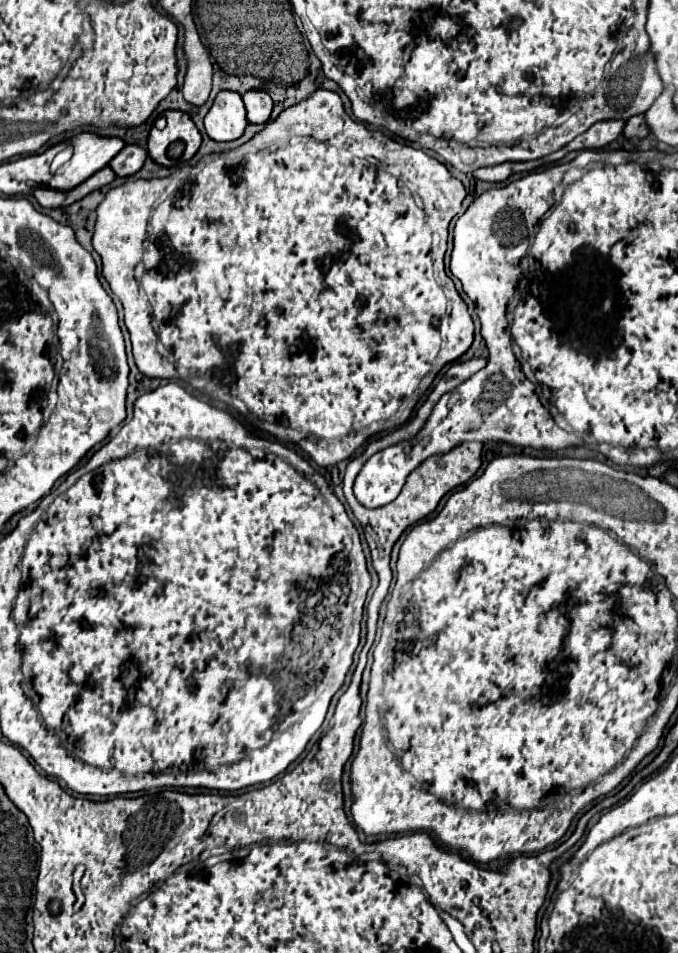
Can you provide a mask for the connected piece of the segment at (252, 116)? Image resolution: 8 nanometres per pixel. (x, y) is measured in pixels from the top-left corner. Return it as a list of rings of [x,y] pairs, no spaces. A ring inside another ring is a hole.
[[[259,88],[247,90],[243,94],[243,102],[247,108],[247,120],[249,122],[265,124],[269,120],[271,110],[273,110],[273,100],[271,100],[267,90],[259,90]]]

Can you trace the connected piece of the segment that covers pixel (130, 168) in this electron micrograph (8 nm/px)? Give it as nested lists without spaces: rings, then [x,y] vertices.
[[[129,144],[109,162],[109,166],[115,170],[117,176],[131,176],[131,174],[141,170],[147,156],[149,154],[147,154],[145,148],[141,148],[137,144]]]

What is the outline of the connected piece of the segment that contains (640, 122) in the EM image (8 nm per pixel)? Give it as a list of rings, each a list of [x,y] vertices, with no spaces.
[[[639,114],[639,116],[631,116],[625,124],[625,130],[623,134],[627,138],[633,138],[633,136],[639,136],[639,138],[645,138],[649,134],[649,126],[645,122],[645,114]]]

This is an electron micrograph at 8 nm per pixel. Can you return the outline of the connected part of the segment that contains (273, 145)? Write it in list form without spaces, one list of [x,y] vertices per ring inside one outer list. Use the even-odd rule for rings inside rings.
[[[317,88],[299,104],[285,108],[275,120],[269,120],[261,132],[257,132],[247,144],[243,144],[241,150],[259,150],[259,152],[253,152],[253,154],[239,152],[239,156],[225,154],[207,162],[199,162],[197,166],[183,166],[167,178],[127,180],[121,186],[111,188],[107,196],[109,216],[105,216],[105,198],[97,206],[93,248],[103,258],[103,276],[107,278],[111,290],[123,302],[125,326],[131,334],[131,344],[133,344],[133,358],[137,368],[145,376],[175,380],[175,378],[199,378],[199,376],[205,376],[207,372],[209,374],[207,378],[199,378],[203,382],[199,384],[193,382],[197,390],[207,394],[211,400],[219,400],[237,410],[251,410],[259,420],[275,424],[277,426],[273,428],[275,436],[285,444],[299,446],[317,466],[335,466],[343,460],[349,460],[355,454],[355,450],[370,438],[363,430],[368,428],[371,436],[386,431],[386,422],[383,420],[389,420],[393,414],[405,407],[404,404],[411,400],[407,398],[413,396],[417,386],[417,393],[420,395],[429,388],[434,378],[426,378],[425,374],[431,370],[431,366],[433,366],[432,372],[441,370],[445,364],[463,356],[469,350],[469,342],[473,342],[473,320],[452,278],[446,273],[444,265],[448,227],[453,216],[457,216],[461,210],[465,188],[463,188],[463,182],[455,178],[447,170],[447,166],[437,158],[431,158],[425,152],[415,150],[413,146],[401,144],[385,136],[383,132],[367,130],[361,122],[353,120],[345,112],[341,96],[325,88]],[[187,168],[191,170],[191,180],[197,180],[195,188],[191,190],[191,198],[189,198],[191,202],[187,202]]]

